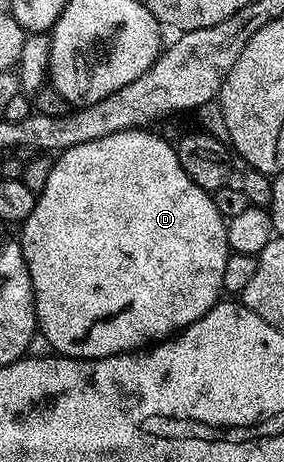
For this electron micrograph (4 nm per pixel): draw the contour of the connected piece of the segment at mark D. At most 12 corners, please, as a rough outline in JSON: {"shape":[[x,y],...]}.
{"shape":[[149,128],[53,158],[37,328],[136,352],[222,297],[212,193]]}

